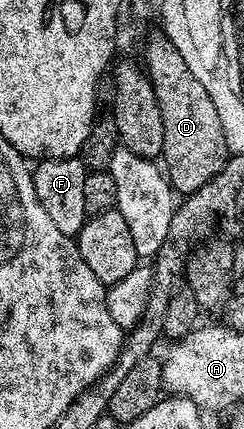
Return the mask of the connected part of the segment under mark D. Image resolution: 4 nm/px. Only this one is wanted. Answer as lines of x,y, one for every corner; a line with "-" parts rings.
165,34
157,35
146,40
144,71
152,82
152,90
160,106
160,118
164,118
164,146
160,160
175,193
189,194
216,178
225,166
228,149
224,126
220,126
220,114
216,114
216,106
208,90
204,90
196,74
188,70
188,62
180,58
180,50
172,46

